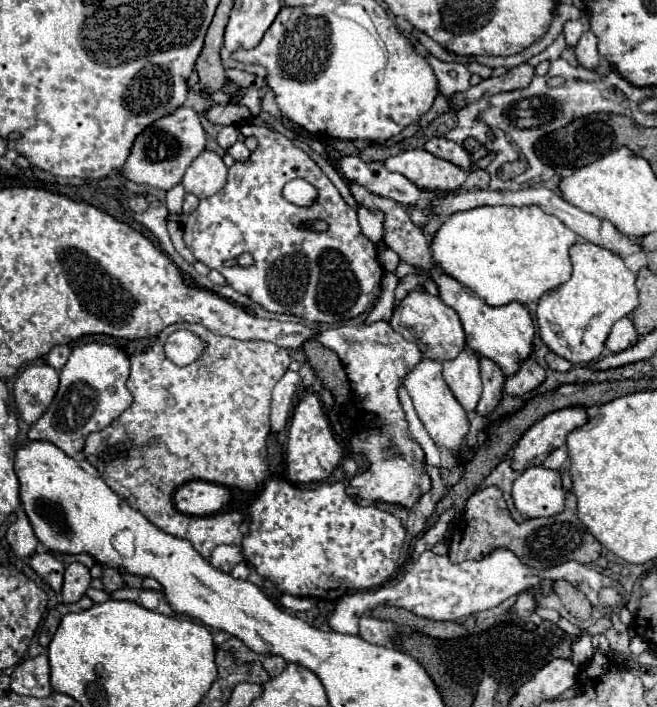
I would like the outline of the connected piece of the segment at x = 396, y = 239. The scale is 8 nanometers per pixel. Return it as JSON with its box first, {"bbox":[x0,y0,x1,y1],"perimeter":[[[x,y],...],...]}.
{"bbox":[349,184,433,306],"perimeter":[[[349,184],[349,188],[351,188],[351,194],[355,196],[355,200],[357,200],[361,206],[365,206],[365,208],[369,208],[369,210],[381,210],[381,212],[383,212],[383,216],[385,216],[385,222],[383,222],[383,228],[385,228],[383,242],[385,242],[391,250],[395,250],[403,262],[407,262],[407,264],[419,268],[417,274],[409,274],[409,276],[405,276],[405,278],[399,280],[399,284],[397,284],[397,288],[395,288],[395,306],[397,306],[411,290],[423,290],[423,282],[425,282],[425,278],[429,278],[429,270],[433,268],[433,256],[431,256],[431,248],[429,248],[429,238],[411,222],[409,214],[405,212],[405,208],[403,208],[401,204],[397,204],[397,202],[393,202],[393,200],[389,200],[389,198],[373,196],[371,192],[365,192],[365,188],[361,188],[359,184]]]}

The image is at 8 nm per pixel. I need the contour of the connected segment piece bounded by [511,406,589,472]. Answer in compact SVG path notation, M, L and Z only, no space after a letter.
M569 406L547 414L537 424L533 424L517 442L517 448L511 452L511 466L521 472L529 466L541 466L553 450L565 444L567 434L583 426L587 420L587 408L583 406Z

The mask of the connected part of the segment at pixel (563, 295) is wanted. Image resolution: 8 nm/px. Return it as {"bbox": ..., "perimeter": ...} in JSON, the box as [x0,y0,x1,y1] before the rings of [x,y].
{"bbox":[537,242,637,364],"perimeter":[[[575,242],[569,248],[569,256],[573,262],[573,276],[555,290],[549,290],[541,296],[537,304],[537,324],[539,336],[547,344],[547,348],[573,364],[589,364],[595,362],[605,348],[605,340],[611,332],[613,322],[631,314],[637,308],[637,288],[635,288],[635,274],[625,266],[623,258],[603,246],[593,242]]]}

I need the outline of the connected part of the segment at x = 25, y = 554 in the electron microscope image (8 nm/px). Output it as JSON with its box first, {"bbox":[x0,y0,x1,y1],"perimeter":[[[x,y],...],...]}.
{"bbox":[7,508,39,558],"perimeter":[[[21,508],[17,510],[17,522],[11,524],[7,530],[7,542],[19,558],[29,558],[37,550],[39,540],[37,540],[35,532],[33,532],[33,528]]]}

